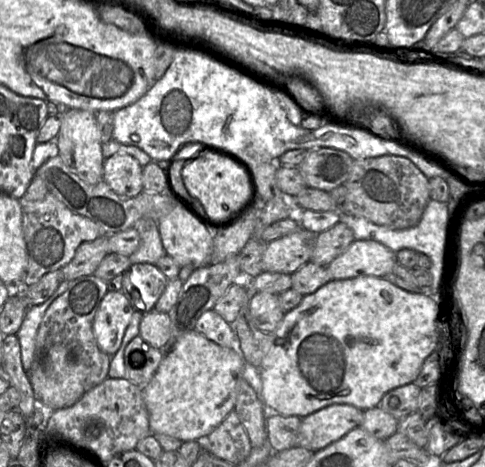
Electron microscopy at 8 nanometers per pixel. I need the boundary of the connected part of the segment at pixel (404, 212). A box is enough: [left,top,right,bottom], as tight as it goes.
[341,155,431,229]

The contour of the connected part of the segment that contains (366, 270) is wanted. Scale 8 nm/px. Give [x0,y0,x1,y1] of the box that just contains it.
[327,240,397,279]

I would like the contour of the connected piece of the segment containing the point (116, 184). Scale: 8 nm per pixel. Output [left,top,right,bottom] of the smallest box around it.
[103,154,144,198]

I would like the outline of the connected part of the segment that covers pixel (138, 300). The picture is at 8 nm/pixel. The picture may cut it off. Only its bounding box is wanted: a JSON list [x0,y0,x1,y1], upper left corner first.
[123,264,168,314]

